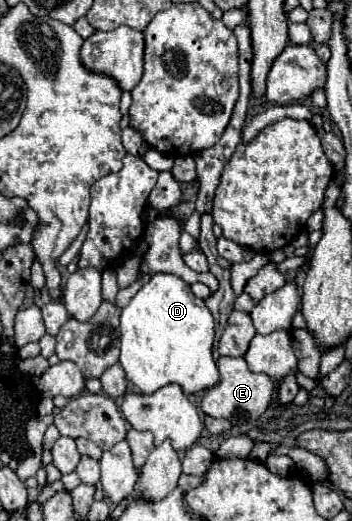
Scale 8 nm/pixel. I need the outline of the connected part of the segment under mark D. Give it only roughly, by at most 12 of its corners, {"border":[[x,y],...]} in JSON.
{"border":[[155,273],[121,313],[127,379],[217,385],[213,317]]}

